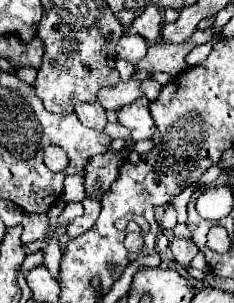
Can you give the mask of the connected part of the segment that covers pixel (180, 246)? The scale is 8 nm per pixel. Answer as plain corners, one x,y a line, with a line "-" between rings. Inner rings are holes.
173,238
171,240
171,252
175,256
175,262
181,270
187,270
191,266
191,260
197,252
197,246
193,246
189,240
181,240
181,238

